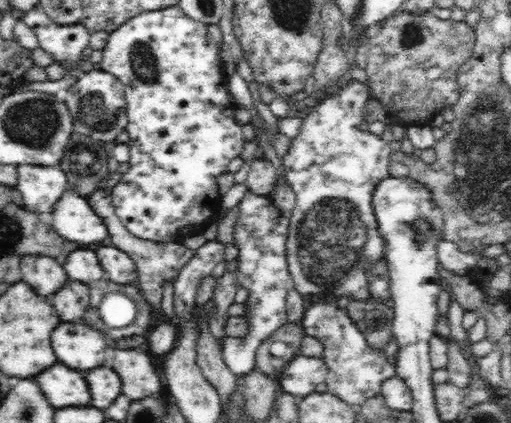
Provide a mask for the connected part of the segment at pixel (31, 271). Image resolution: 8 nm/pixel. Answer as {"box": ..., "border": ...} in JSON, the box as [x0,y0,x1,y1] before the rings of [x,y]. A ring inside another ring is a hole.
{"box":[19,254,68,295],"border":[[[29,254],[19,260],[23,281],[36,287],[38,295],[52,295],[62,287],[62,283],[64,285],[68,283],[68,275],[60,265],[62,261],[56,261],[48,256]],[[42,279],[46,279],[46,283],[42,283]]]}

